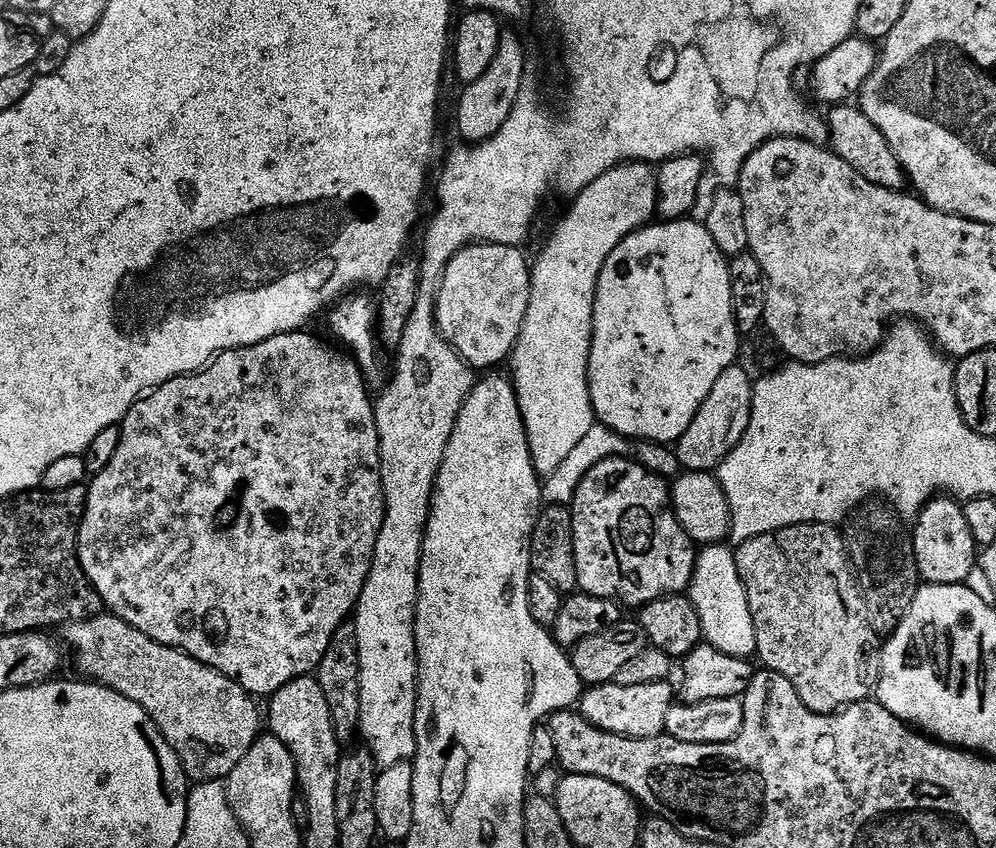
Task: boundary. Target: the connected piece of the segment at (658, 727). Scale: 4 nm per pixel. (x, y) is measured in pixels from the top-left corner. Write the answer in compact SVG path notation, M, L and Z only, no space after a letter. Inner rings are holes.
M652 681L648 685L620 686L615 682L589 687L580 697L578 711L598 730L626 738L654 738L665 735L666 714L674 703L674 688L665 681Z

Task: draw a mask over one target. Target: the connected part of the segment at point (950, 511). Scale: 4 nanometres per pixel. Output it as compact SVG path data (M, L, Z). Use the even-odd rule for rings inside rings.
M933 498L929 500L928 505L916 517L914 527L911 529L910 535L921 581L924 584L941 584L942 586L967 582L972 571L978 566L978 546L974 542L974 534L970 534L970 526L966 523L966 514L961 501L955 498Z

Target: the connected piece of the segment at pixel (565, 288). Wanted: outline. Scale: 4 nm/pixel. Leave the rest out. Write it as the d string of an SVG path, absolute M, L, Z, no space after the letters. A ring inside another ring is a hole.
M631 161L627 164L611 168L606 174L602 174L602 177L594 178L594 182L590 182L590 186L586 186L586 190L579 192L569 203L572 205L569 206L568 213L564 216L564 221L553 230L552 237L549 238L544 249L540 252L540 257L534 260L534 263L531 265L530 306L526 314L526 322L522 322L522 334L518 338L516 348L510 357L510 365L512 364L510 379L518 398L522 422L526 426L528 445L530 446L532 461L536 467L536 475L541 478L554 474L554 470L558 470L558 466L562 466L562 461L573 452L574 446L578 446L579 440L590 431L590 426L597 423L596 411L592 409L590 386L588 385L588 363L590 362L590 350L592 349L592 323L594 322L594 302L596 301L596 291L598 290L598 278L602 274L602 266L606 266L606 258L610 258L610 254L614 250L618 250L620 243L630 233L640 231L656 216L656 194L656 173L651 165L645 164L643 161Z

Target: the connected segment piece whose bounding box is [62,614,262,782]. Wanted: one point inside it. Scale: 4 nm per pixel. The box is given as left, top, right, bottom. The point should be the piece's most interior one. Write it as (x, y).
(210, 722)

